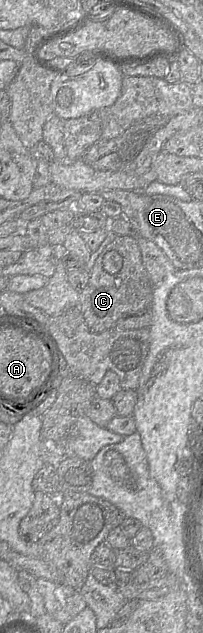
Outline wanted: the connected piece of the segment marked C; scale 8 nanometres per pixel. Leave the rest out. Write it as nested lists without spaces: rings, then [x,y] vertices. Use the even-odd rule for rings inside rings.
[[[116,235],[98,256],[90,271],[88,284],[80,292],[78,306],[88,328],[94,333],[101,333],[114,328],[123,315],[150,309],[154,288],[138,241],[131,236]]]

